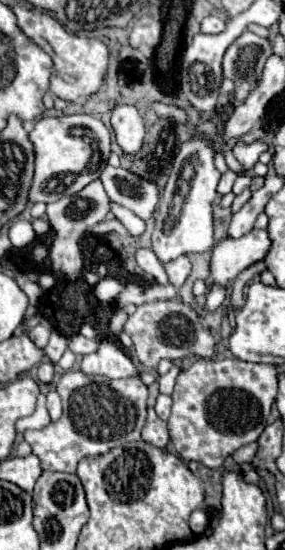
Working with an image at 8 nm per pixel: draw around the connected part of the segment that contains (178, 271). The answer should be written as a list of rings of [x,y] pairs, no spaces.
[[[180,255],[176,261],[166,263],[164,267],[166,267],[166,273],[168,273],[168,277],[170,277],[170,283],[172,283],[174,287],[182,287],[184,281],[186,281],[186,277],[190,275],[192,263],[190,263],[190,259],[188,259],[186,255]]]

